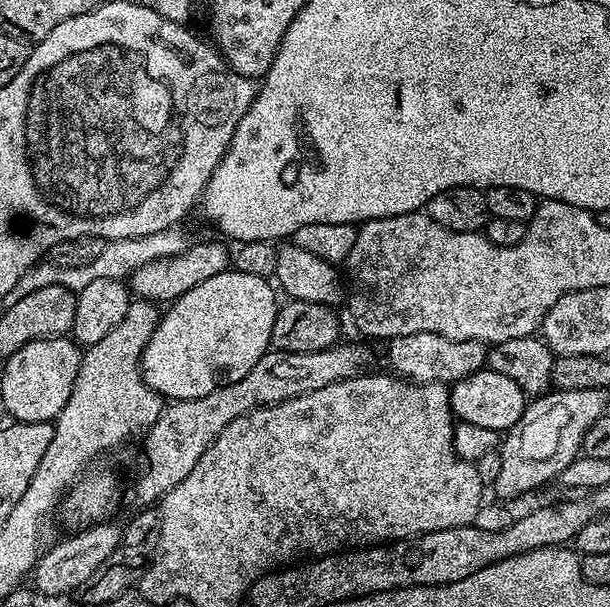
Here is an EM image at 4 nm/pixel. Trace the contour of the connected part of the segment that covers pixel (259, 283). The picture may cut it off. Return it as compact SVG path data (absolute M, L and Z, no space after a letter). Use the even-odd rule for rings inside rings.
M229 268L216 276L211 276L203 283L196 284L165 307L152 332L152 340L142 353L142 378L163 399L192 400L216 392L216 388L244 380L260 356L271 349L272 324L280 309L280 302L274 299L275 287L260 276L248 276Z

